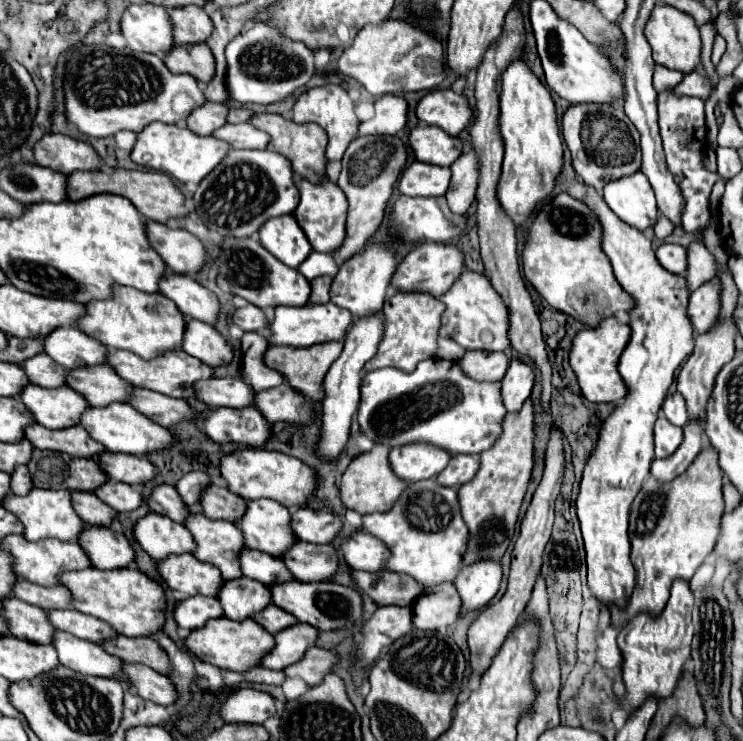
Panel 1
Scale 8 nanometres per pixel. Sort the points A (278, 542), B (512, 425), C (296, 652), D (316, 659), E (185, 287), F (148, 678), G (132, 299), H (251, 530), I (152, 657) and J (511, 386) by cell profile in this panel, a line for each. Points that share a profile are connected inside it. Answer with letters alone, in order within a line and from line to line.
A H
B
C
D
E
F
G
I
J

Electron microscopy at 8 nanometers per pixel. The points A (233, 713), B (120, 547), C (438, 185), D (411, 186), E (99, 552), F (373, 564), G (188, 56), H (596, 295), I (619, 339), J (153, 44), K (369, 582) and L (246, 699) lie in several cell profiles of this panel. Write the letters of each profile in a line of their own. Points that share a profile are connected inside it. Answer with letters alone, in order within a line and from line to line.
A L
B E
C D
F
G
H
I
J
K

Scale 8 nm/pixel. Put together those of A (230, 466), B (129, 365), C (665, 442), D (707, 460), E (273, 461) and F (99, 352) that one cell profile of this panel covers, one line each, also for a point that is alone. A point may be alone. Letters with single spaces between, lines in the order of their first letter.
A E
B
C
D
F

